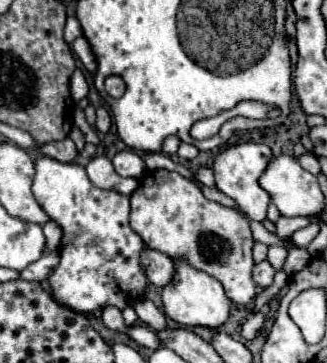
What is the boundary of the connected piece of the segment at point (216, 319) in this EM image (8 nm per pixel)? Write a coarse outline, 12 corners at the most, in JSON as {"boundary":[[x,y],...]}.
{"boundary":[[177,262],[163,288],[177,326],[219,328],[231,300],[221,282]]}

